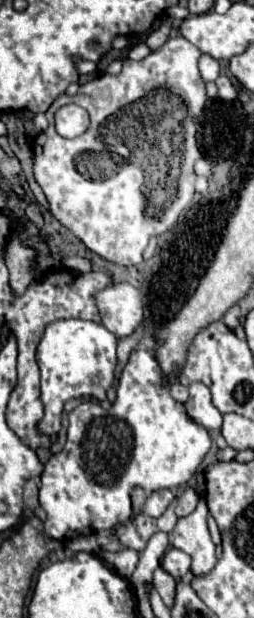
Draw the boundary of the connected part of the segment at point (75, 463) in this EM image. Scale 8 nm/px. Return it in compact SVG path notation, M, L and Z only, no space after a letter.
M143 349L133 351L119 381L117 401L109 409L101 407L97 401L85 401L69 413L67 443L63 451L51 455L41 473L39 503L47 513L45 535L67 541L75 535L87 535L91 531L111 529L119 523L125 523L131 517L117 515L121 515L121 509L131 509L131 489L143 487L149 491L159 491L185 485L201 465L209 447L211 437L207 429L203 429L203 425L195 425L195 421L187 417L185 405L169 395L155 357Z

